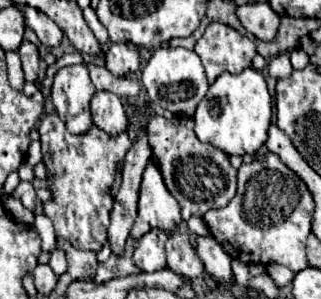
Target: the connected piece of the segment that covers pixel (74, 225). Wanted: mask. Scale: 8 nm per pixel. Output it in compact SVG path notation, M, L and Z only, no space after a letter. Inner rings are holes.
M51 113L39 123L43 163L47 167L47 181L53 193L53 201L45 203L45 215L53 221L55 233L71 241L77 249L99 251L107 241L109 213L113 207L113 197L109 195L115 181L115 165L131 149L129 135L107 135L99 127L91 127L85 135L67 133L63 121Z

